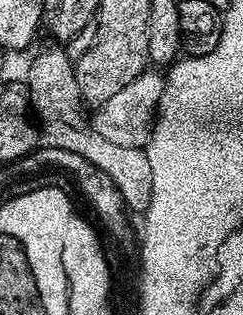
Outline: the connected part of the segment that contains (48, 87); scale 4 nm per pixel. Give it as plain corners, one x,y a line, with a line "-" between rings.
54,46
45,48
28,65
25,76
27,94
31,96
31,109
41,132
42,142
49,147
69,149
69,153
77,153
77,157
85,157
89,165
111,179
111,184
119,190
128,212
146,212
153,197
153,168
149,166
146,150
141,147
129,149
125,145
113,145
113,141
108,141
101,133
97,133
94,122
79,112
81,96
75,76
75,64
62,46

